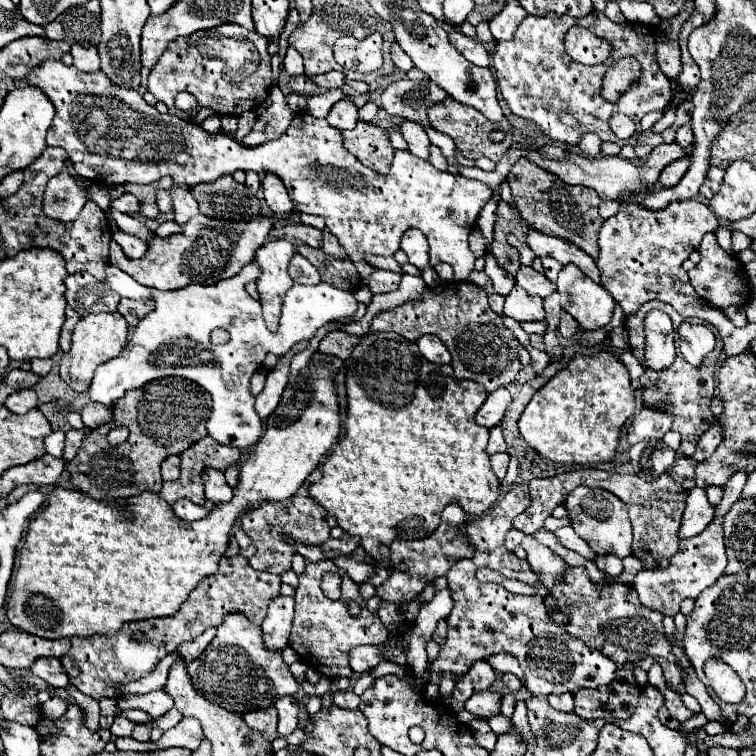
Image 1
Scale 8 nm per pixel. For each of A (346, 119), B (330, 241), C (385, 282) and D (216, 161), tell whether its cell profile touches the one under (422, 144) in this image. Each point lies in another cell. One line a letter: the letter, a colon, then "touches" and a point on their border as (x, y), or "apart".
A: apart
B: apart
C: apart
D: touches (418, 156)

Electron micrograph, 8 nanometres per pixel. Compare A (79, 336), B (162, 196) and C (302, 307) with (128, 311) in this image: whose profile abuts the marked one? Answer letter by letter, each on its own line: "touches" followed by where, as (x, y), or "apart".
A: touches (123, 317)
B: apart
C: touches (142, 299)

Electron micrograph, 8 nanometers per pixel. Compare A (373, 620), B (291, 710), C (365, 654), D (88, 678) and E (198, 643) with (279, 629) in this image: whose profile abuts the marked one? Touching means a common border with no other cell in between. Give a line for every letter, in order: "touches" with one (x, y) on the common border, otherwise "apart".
A: touches (292, 621)
B: apart
C: apart
D: touches (267, 608)
E: apart

